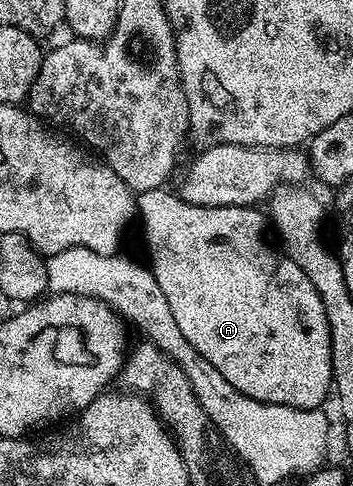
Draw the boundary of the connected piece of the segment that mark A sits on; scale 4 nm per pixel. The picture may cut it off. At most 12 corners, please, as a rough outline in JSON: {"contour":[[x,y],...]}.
{"contour":[[136,195],[182,337],[234,389],[333,390],[318,289],[250,207]]}

